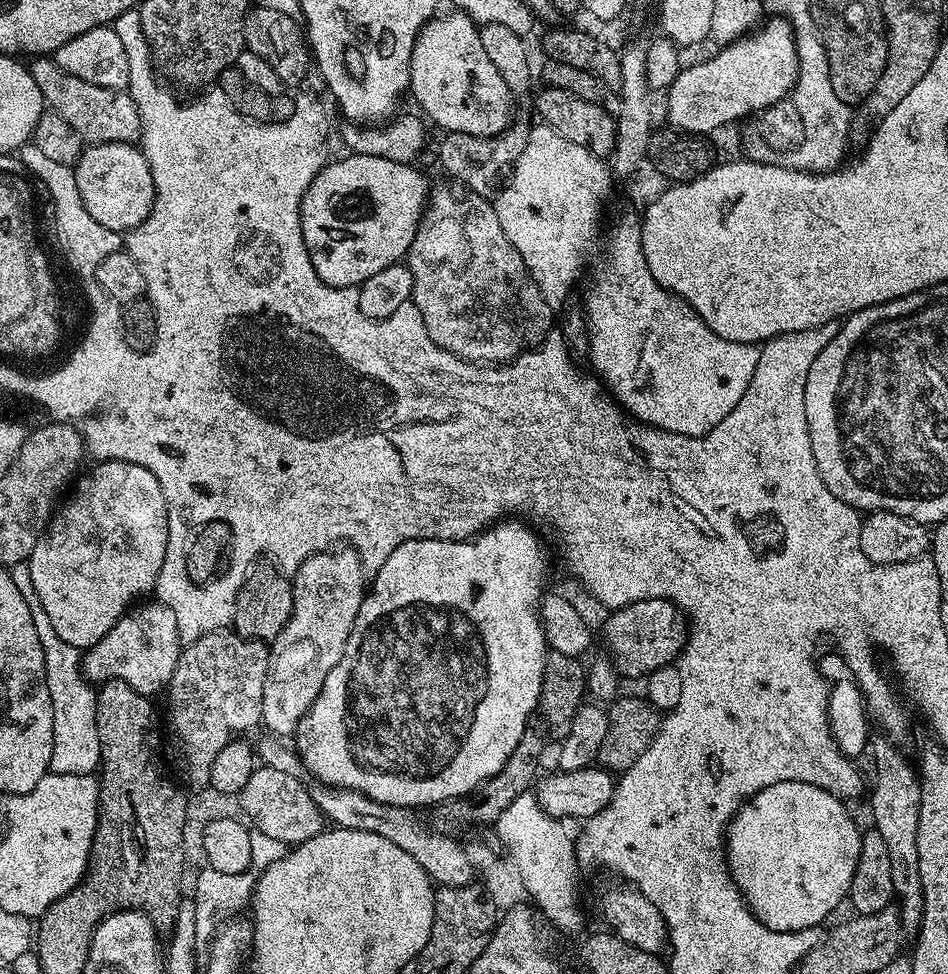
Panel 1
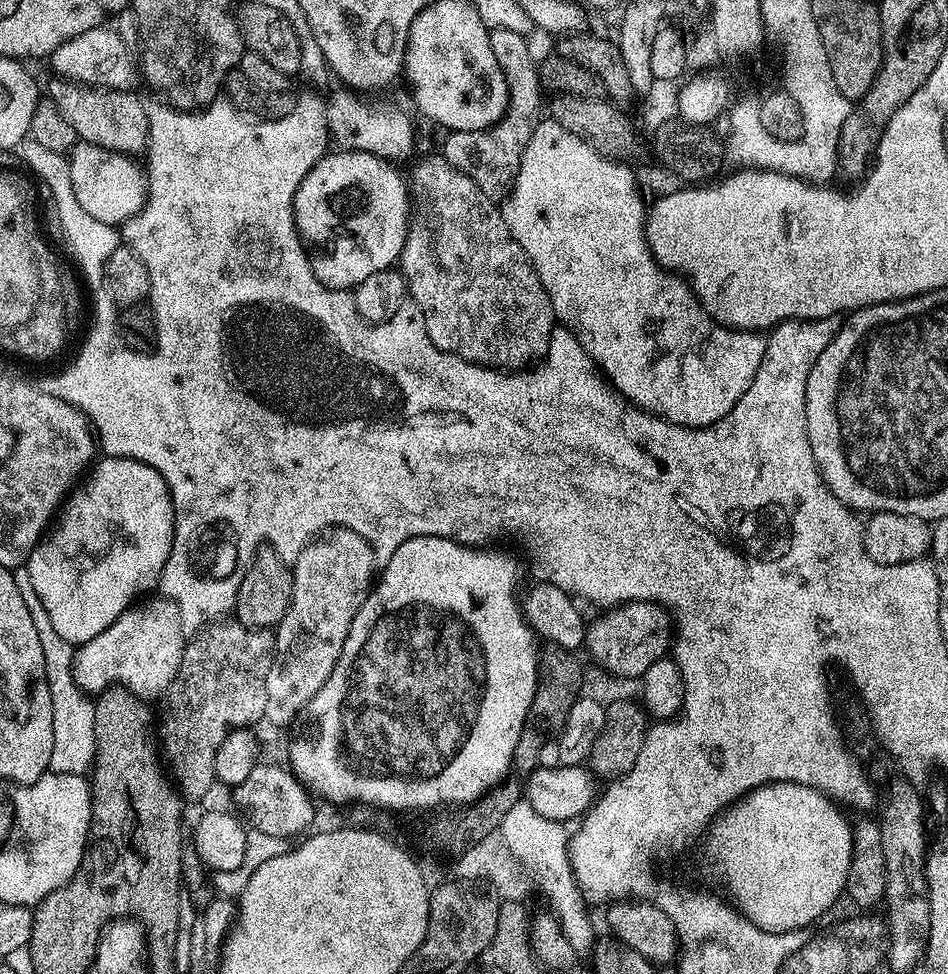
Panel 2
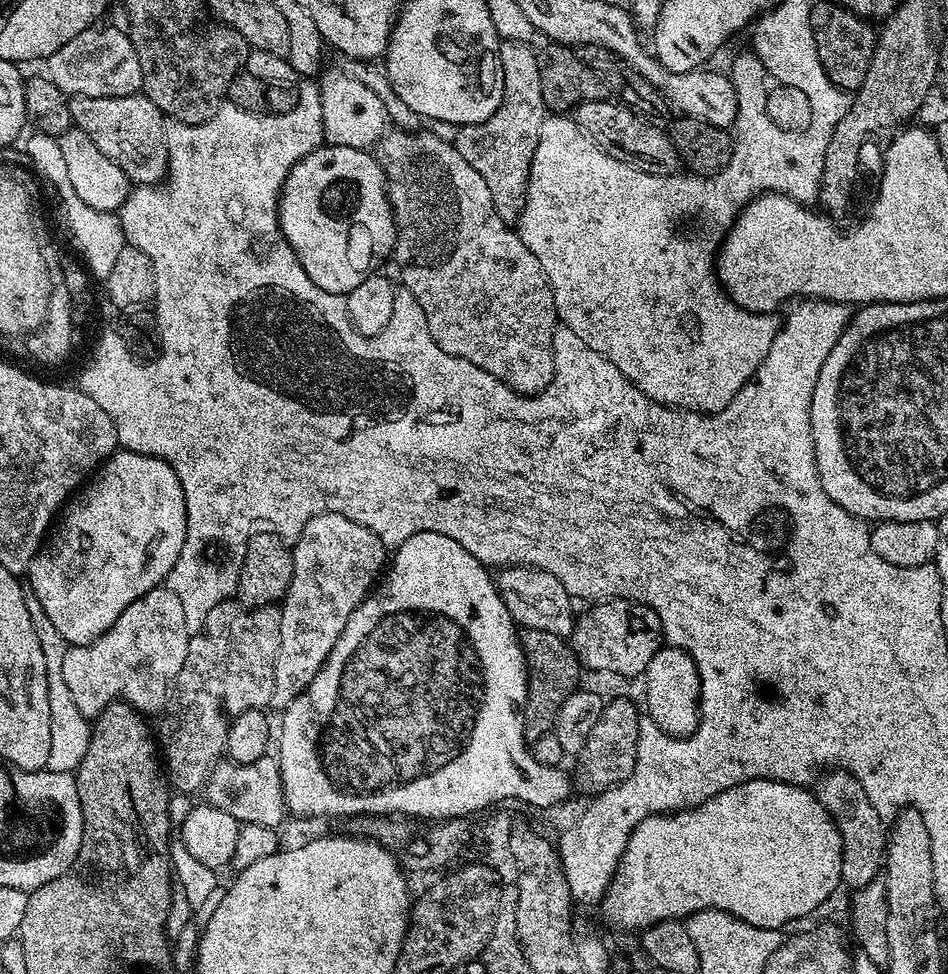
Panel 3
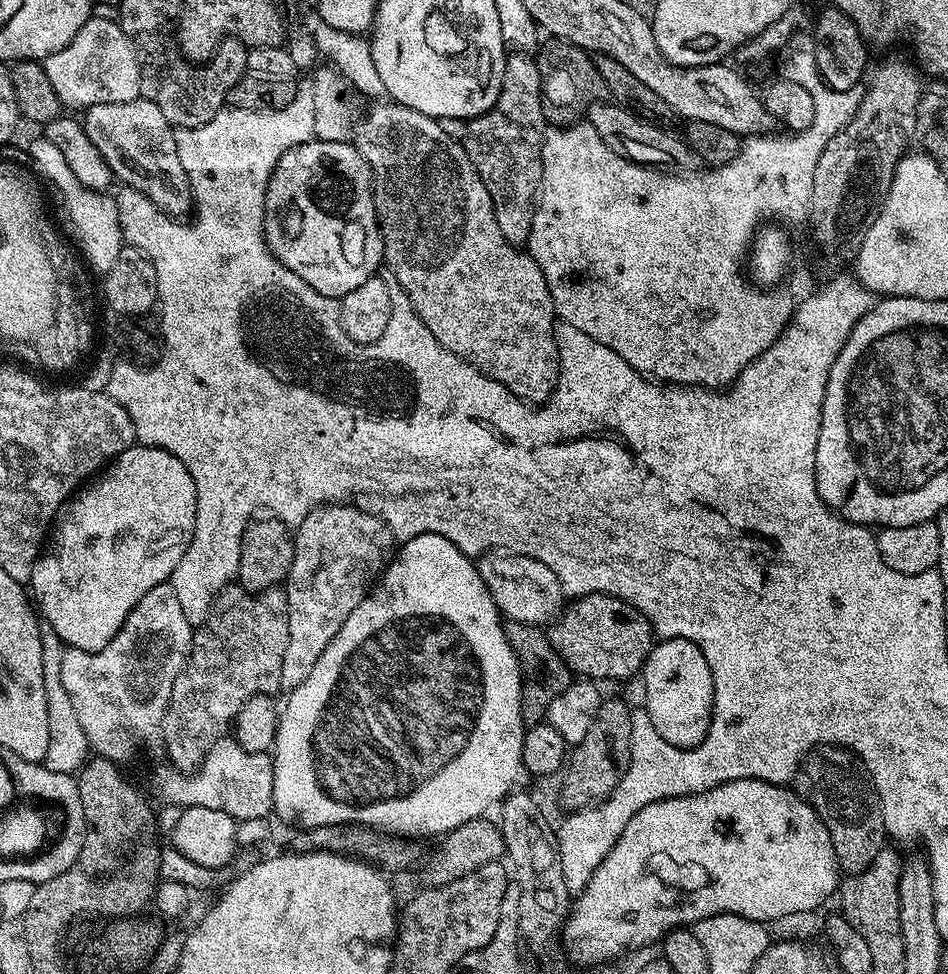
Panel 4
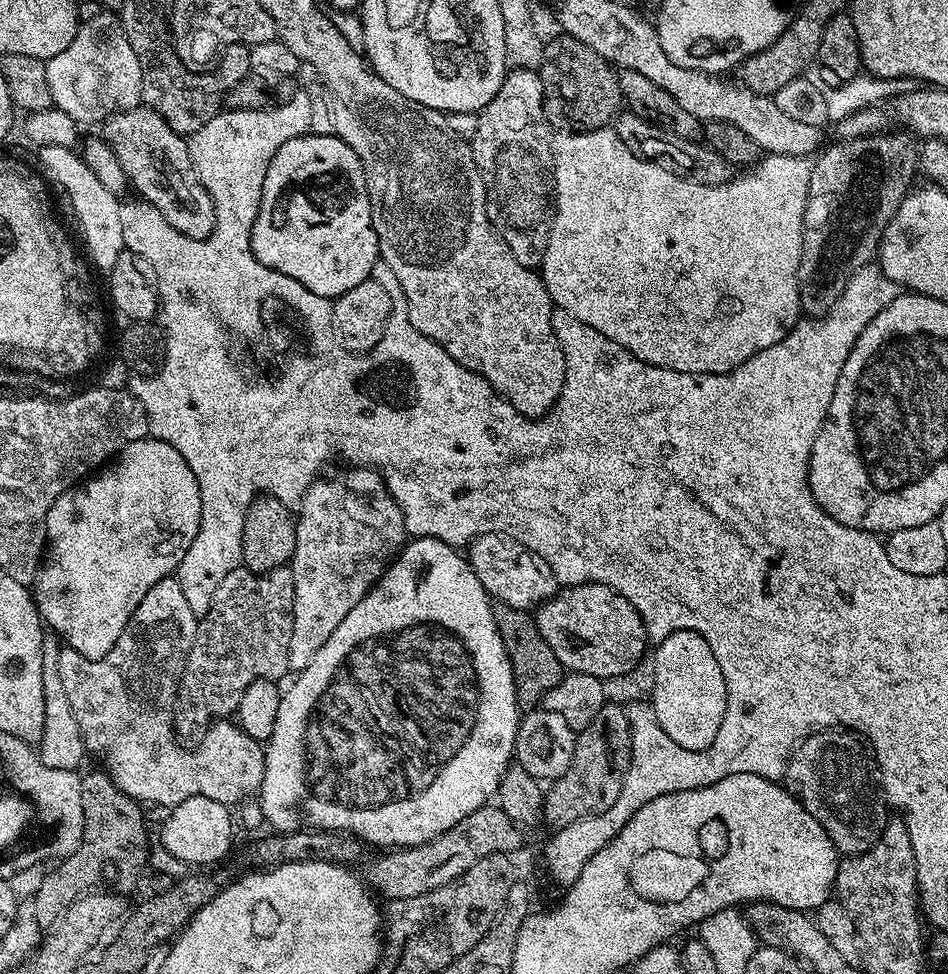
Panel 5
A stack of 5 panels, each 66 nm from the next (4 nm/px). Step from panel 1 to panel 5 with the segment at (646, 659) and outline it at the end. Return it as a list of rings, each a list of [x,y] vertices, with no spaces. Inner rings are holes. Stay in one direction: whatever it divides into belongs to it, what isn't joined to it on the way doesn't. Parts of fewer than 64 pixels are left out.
[[[605,584],[561,587],[555,596],[535,609],[534,619],[564,669],[597,676],[603,681],[634,670],[645,659],[644,647],[650,644],[638,610],[621,592]]]

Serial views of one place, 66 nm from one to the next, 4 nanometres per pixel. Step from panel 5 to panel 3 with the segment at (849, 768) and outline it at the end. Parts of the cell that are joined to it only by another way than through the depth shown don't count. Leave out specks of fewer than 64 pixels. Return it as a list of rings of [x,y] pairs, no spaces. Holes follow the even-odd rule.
[[[832,770],[819,777],[814,794],[830,814],[842,838],[842,870],[840,878],[848,890],[864,888],[881,875],[886,851],[886,822],[874,810],[858,777],[843,770]]]

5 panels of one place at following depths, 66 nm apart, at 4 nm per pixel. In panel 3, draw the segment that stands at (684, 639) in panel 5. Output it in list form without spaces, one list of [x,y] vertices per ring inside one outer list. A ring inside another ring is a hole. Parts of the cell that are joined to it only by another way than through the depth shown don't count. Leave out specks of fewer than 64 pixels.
[[[662,646],[654,658],[650,658],[650,666],[646,666],[642,677],[642,700],[648,703],[647,719],[653,720],[656,725],[668,736],[681,738],[692,735],[696,725],[700,723],[700,675],[696,664],[681,648]]]

